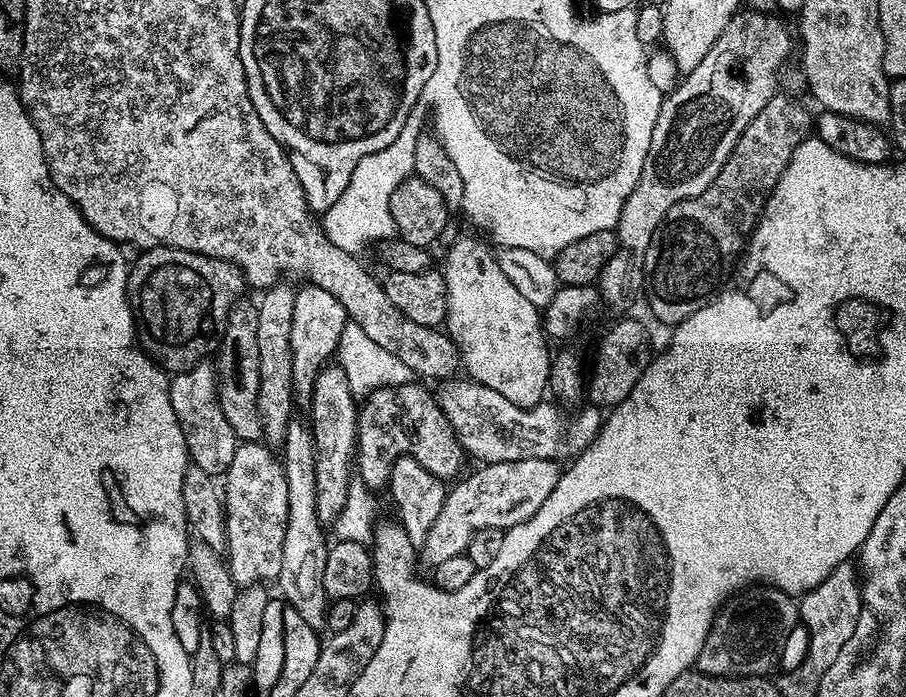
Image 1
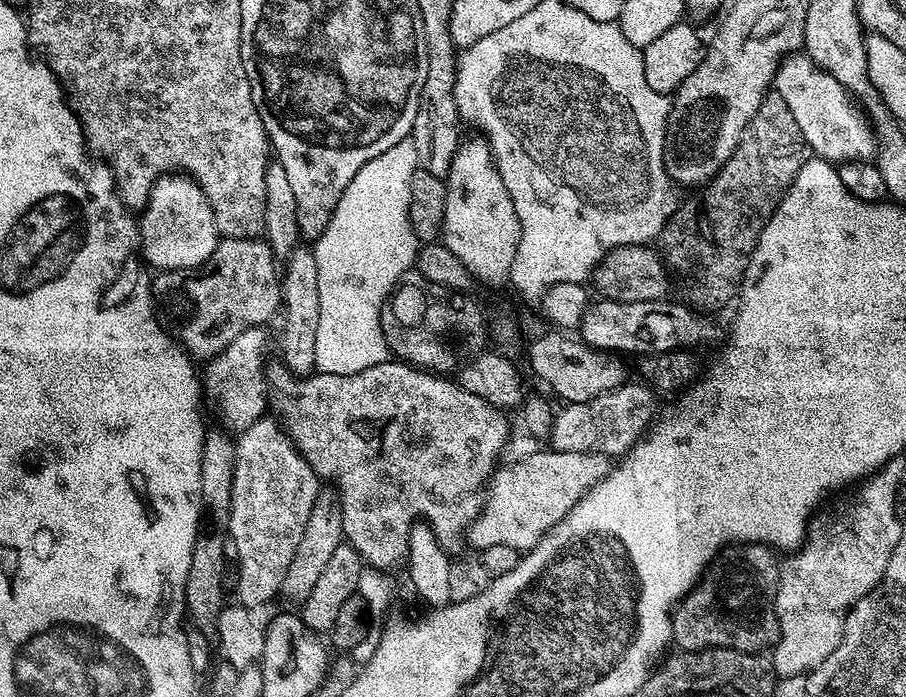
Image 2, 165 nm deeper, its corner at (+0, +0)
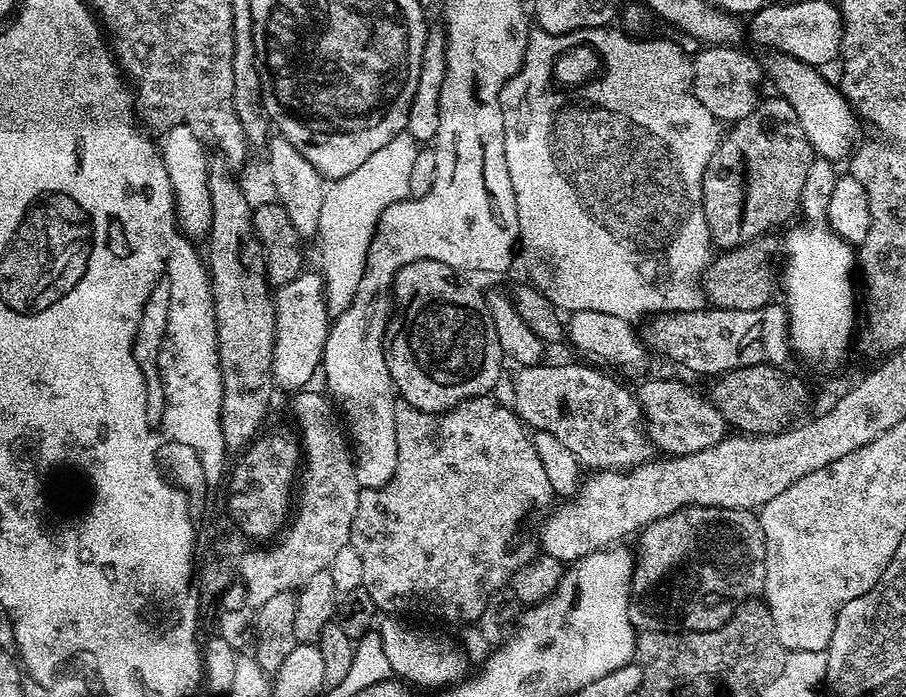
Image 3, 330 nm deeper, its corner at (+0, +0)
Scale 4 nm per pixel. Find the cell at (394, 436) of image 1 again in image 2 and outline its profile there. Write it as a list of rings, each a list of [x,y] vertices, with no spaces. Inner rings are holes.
[[[280,358],[269,359],[264,366],[264,377],[268,380],[270,389],[270,408],[277,417],[282,418],[282,427],[289,439],[294,443],[297,451],[304,456],[306,462],[312,465],[316,475],[325,481],[333,480],[335,491],[338,493],[339,506],[341,510],[342,526],[344,527],[343,539],[352,545],[354,551],[359,554],[360,559],[372,570],[388,570],[384,568],[396,568],[405,563],[408,558],[408,535],[412,525],[421,518],[423,523],[431,528],[432,533],[438,538],[440,547],[449,554],[455,554],[460,547],[465,547],[465,536],[468,527],[480,513],[482,493],[492,473],[498,467],[501,459],[500,451],[508,440],[508,420],[503,411],[495,408],[490,402],[478,398],[478,394],[470,394],[470,390],[462,390],[462,386],[455,379],[444,374],[425,372],[403,360],[390,358],[381,364],[370,366],[358,374],[343,376],[342,374],[319,373],[320,380],[315,378],[301,378],[295,376],[284,365]]]

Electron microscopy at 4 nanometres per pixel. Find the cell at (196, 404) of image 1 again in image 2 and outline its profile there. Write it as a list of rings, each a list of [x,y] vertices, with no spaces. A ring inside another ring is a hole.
[[[263,327],[247,328],[226,346],[217,356],[211,357],[202,368],[202,392],[216,403],[220,411],[220,420],[229,433],[242,433],[248,426],[263,417],[269,405],[270,389],[264,377],[266,355],[264,347],[268,344],[268,336]]]

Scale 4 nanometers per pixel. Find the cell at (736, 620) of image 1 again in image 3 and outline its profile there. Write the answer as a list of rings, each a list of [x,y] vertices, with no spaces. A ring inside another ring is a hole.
[[[689,504],[686,508],[679,508],[674,510],[670,514],[666,514],[662,518],[657,520],[651,520],[649,524],[644,525],[639,529],[638,537],[640,536],[640,549],[635,549],[634,563],[632,565],[632,585],[630,587],[630,595],[628,597],[628,613],[632,619],[632,627],[637,630],[647,630],[650,632],[709,632],[710,630],[716,630],[726,623],[728,619],[732,617],[732,613],[736,611],[737,607],[744,603],[746,600],[750,600],[759,597],[764,591],[764,583],[766,582],[766,542],[764,541],[764,531],[760,525],[760,517],[755,511],[746,508],[703,508],[697,504]]]

